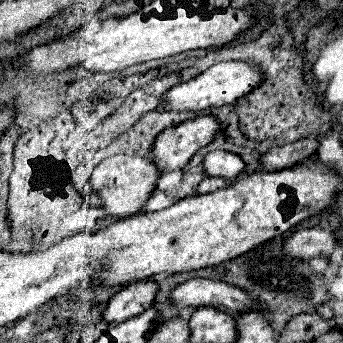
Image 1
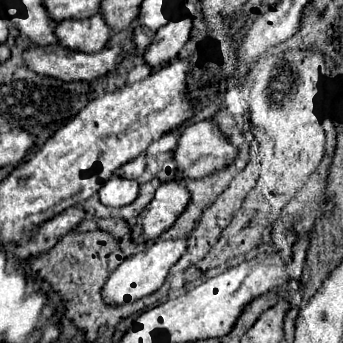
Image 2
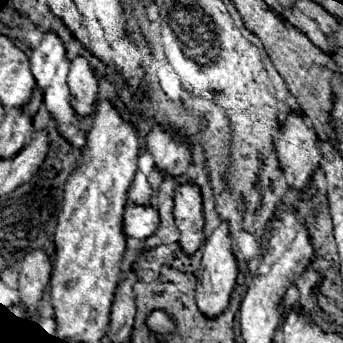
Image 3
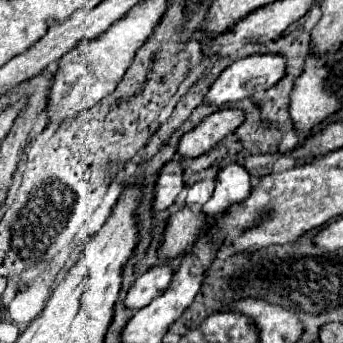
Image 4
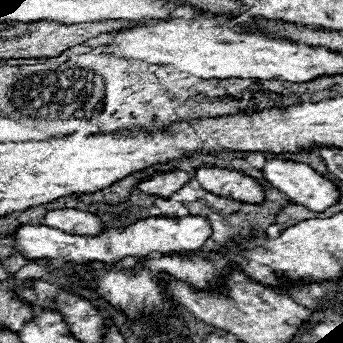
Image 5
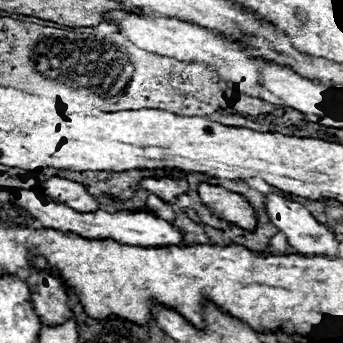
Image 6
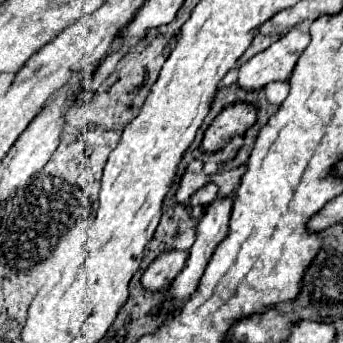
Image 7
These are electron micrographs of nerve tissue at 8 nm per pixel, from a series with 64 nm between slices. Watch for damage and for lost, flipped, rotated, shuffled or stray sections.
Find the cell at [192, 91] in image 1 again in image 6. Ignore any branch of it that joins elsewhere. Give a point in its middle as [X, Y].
[306, 237]

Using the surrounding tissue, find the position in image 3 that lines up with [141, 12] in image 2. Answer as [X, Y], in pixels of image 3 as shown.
[41, 76]

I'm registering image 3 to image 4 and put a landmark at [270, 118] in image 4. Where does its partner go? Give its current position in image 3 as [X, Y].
[168, 283]

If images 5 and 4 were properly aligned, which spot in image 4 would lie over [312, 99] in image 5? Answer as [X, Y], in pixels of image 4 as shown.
[194, 15]

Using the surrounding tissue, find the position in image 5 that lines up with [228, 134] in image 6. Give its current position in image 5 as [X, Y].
[215, 119]

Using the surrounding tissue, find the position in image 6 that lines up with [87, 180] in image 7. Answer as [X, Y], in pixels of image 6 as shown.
[136, 94]

